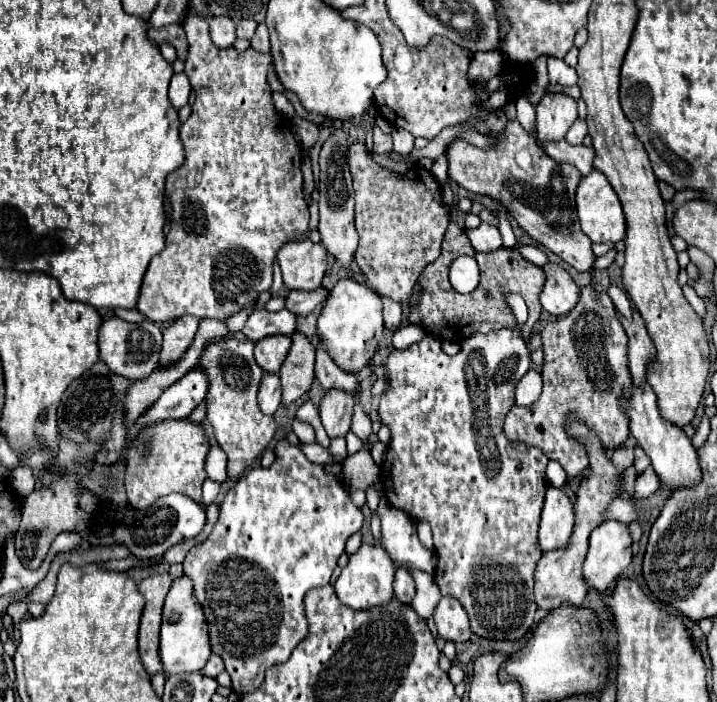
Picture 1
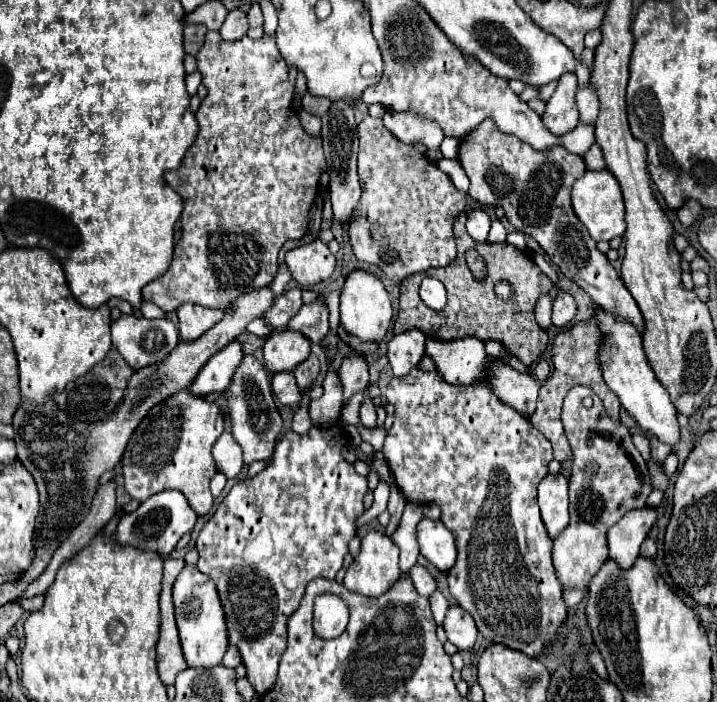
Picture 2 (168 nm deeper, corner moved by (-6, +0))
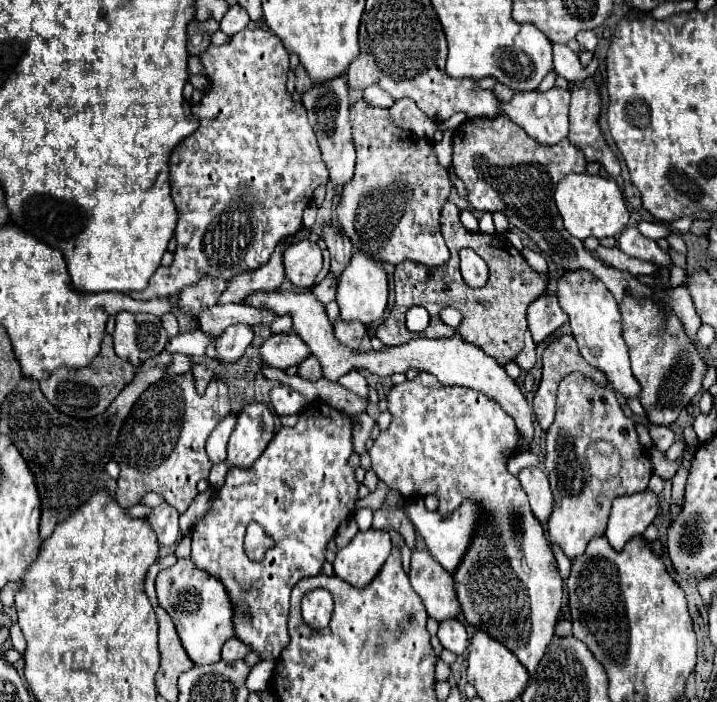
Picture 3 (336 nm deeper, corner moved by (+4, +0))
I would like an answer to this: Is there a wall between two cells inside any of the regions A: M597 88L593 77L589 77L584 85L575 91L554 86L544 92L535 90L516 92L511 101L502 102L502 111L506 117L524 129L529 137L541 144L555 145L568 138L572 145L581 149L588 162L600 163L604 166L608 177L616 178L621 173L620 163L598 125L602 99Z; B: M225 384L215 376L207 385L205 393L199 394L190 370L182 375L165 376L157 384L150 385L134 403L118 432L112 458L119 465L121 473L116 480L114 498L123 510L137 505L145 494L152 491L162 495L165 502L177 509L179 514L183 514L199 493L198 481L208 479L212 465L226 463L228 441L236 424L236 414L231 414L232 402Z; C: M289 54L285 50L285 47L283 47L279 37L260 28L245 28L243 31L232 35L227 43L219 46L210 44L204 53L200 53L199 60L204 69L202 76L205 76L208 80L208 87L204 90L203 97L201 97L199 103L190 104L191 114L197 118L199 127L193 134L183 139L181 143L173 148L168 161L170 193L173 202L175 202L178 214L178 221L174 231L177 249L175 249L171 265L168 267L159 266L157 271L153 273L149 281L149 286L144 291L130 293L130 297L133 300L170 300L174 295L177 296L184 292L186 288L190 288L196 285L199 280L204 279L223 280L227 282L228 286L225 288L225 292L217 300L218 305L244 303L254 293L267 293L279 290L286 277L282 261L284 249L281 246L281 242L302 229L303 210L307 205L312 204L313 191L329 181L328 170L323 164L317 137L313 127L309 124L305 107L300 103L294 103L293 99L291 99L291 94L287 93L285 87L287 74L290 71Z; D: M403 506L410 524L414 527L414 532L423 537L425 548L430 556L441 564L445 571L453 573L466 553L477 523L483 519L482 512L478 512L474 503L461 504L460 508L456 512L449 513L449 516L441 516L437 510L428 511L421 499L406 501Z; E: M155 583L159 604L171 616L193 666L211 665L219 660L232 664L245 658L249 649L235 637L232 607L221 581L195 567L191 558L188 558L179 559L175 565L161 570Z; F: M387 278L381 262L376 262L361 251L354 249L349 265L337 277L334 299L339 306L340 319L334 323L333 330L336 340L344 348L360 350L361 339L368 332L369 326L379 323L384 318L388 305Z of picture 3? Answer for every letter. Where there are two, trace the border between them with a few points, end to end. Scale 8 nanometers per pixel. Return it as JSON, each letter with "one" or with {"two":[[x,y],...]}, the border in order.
{"A":{"two":[[571,91],[569,93],[568,137]]},"B":{"two":[[230,414],[208,435],[205,441],[206,455],[212,464]]},"C":{"two":[[280,245],[272,251],[271,256],[264,264],[238,275],[227,283]]},"D":"one","E":{"two":[[234,636],[231,636],[222,645],[220,650],[221,659]]},"F":{"two":[[340,319],[347,321],[359,320],[368,327]]}}

